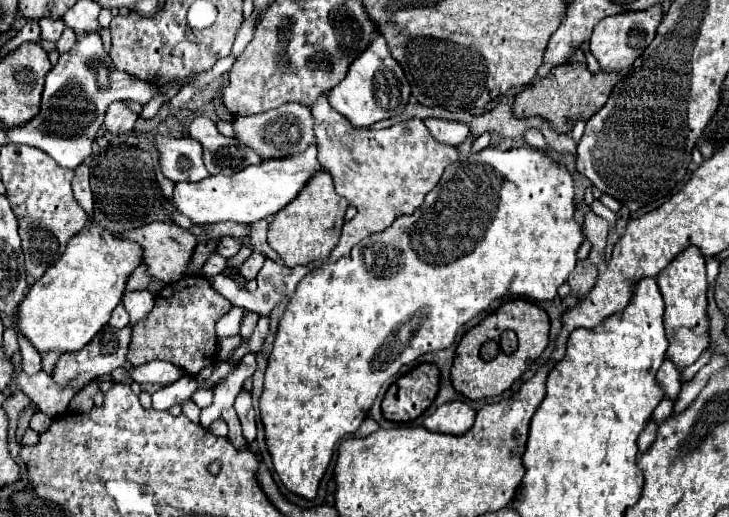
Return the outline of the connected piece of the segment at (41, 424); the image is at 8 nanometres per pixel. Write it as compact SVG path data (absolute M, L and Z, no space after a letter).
M37 412L37 414L31 418L31 430L39 432L39 434L41 434L43 430L47 430L49 424L51 424L51 418L47 418L43 412Z

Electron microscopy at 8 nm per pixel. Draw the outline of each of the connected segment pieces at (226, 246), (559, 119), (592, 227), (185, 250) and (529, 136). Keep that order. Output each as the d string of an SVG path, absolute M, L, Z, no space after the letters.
M221 238L219 244L217 244L217 252L223 256L223 258L231 258L239 252L241 248L241 242L235 240L235 238Z
M577 62L555 66L555 68L551 68L551 72L545 78L537 80L533 86L525 88L523 92L519 92L515 96L513 116L517 116L517 118L539 116L539 118L547 120L555 132L567 134L573 130L573 126L579 120L587 122L597 110L601 110L601 106L605 106L617 80L619 80L617 72L607 74L601 70L599 74L591 74L585 64L577 64Z
M589 212L585 216L585 238L591 242L591 252L589 252L589 260L597 266L605 262L605 240L607 240L607 220L599 218L597 214Z
M151 222L141 228L127 230L125 234L117 234L117 236L137 242L143 248L143 266L147 266L147 274L163 280L165 284L177 282L187 274L187 262L197 244L195 236L189 230L183 230L183 228L179 228L175 224L167 224L167 222Z
M527 130L525 132L525 142L535 148L535 150L547 150L547 144L545 144L545 138L539 130Z

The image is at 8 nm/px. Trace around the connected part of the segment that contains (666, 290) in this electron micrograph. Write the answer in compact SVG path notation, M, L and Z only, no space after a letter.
M695 246L683 250L659 276L659 290L665 300L665 334L669 340L667 358L675 362L677 368L693 364L701 352L709 346L707 334L707 272L705 256Z

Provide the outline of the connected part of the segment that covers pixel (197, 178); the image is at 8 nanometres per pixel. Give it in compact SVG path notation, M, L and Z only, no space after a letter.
M159 136L159 162L163 174L173 182L201 182L207 178L203 164L203 146L193 138L167 138Z

